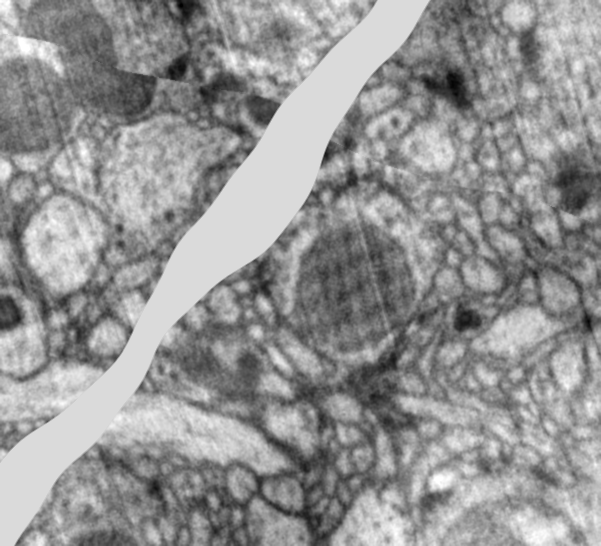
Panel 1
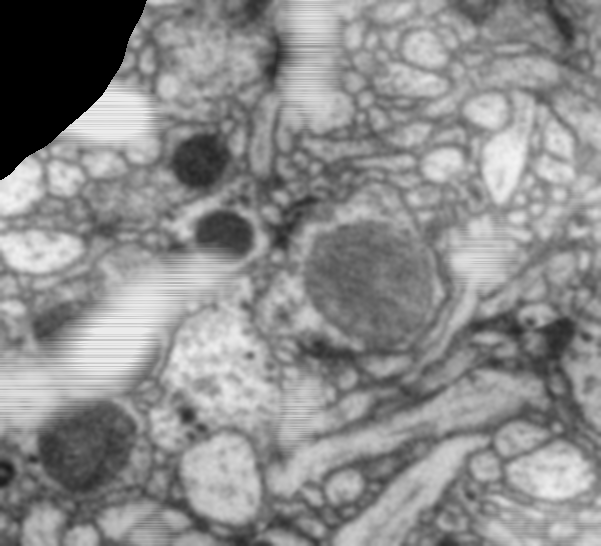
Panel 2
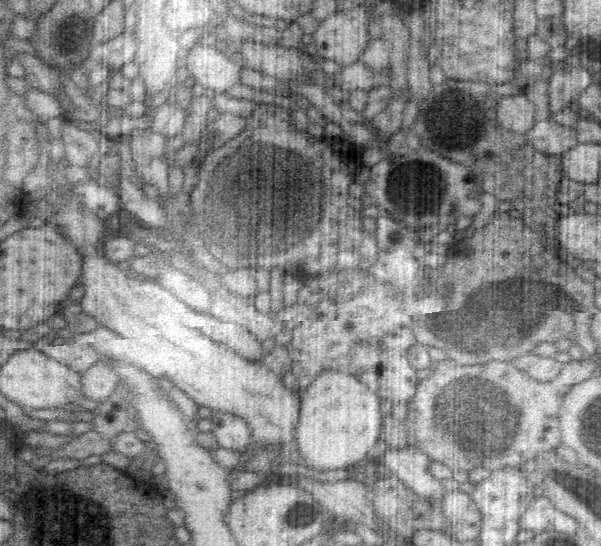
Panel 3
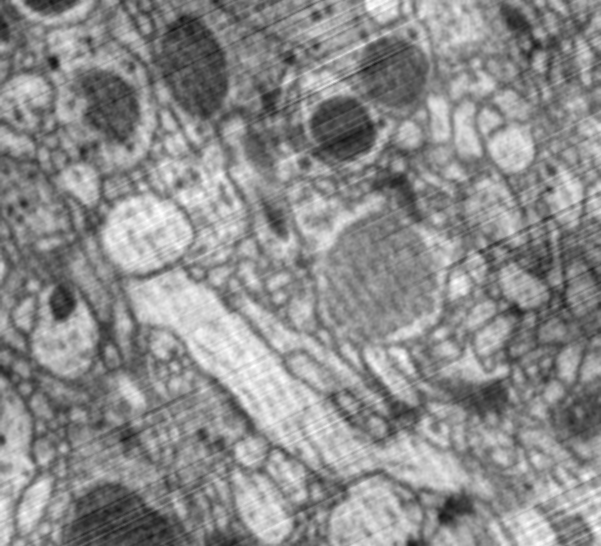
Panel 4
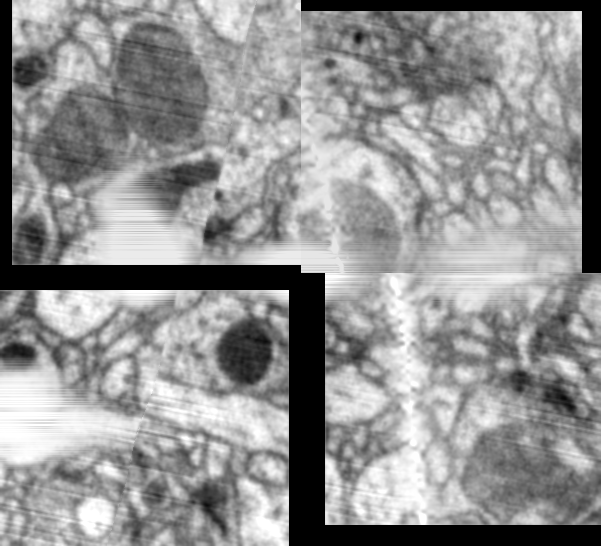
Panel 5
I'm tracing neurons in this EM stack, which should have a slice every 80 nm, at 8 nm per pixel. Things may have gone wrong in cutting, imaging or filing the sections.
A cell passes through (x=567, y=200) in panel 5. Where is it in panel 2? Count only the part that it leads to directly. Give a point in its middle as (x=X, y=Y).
(x=421, y=48)

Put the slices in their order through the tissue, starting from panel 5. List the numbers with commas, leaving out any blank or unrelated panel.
5, 1, 2, 3, 4

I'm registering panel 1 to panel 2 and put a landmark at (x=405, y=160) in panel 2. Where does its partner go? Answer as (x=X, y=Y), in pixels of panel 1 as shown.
(x=471, y=246)

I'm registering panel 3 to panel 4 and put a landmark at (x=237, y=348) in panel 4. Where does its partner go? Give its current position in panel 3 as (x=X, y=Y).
(x=202, y=359)

